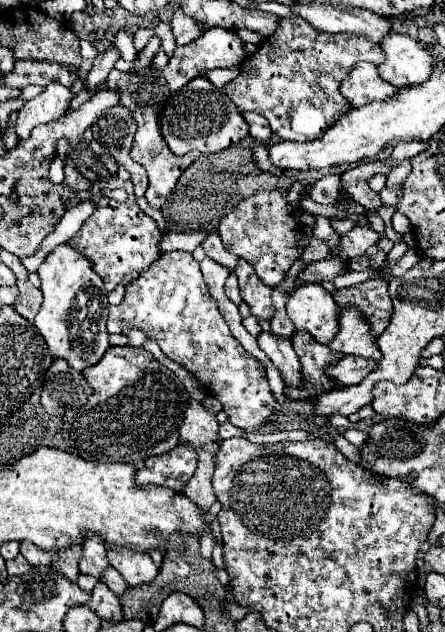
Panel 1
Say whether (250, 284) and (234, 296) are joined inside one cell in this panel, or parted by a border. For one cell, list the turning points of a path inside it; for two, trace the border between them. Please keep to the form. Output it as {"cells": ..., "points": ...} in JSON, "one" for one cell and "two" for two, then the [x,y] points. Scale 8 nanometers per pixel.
{"cells":"two","points":[[234,272],[238,276],[238,287],[240,287],[240,295],[242,295],[243,302]]}

